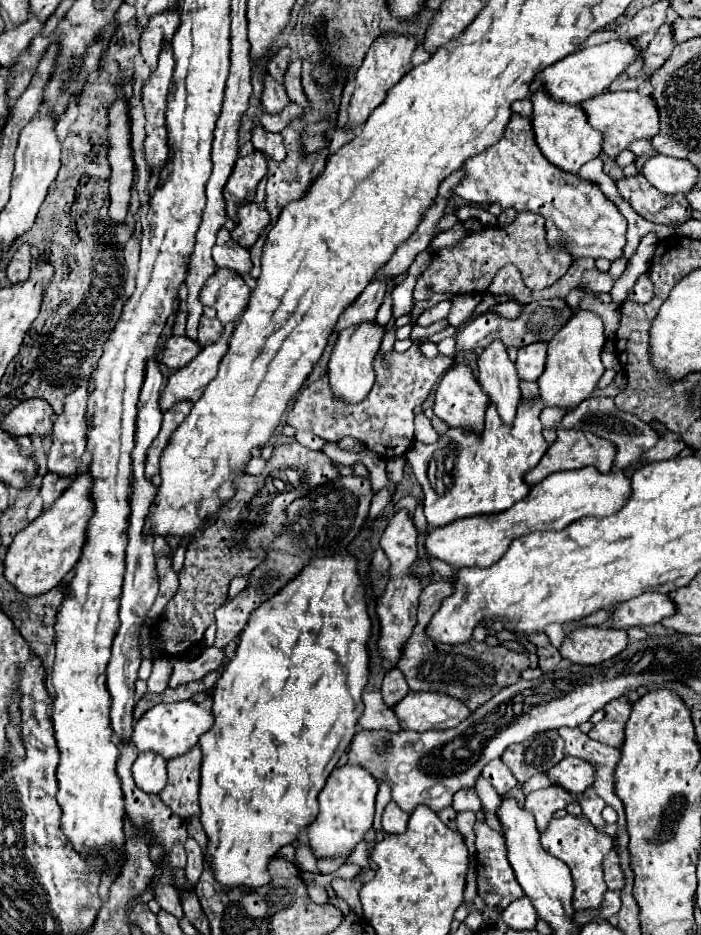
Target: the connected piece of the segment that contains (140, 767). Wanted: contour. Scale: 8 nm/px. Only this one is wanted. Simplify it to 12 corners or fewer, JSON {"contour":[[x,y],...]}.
{"contour":[[141,752],[133,764],[135,784],[159,794],[167,784],[163,756]]}

